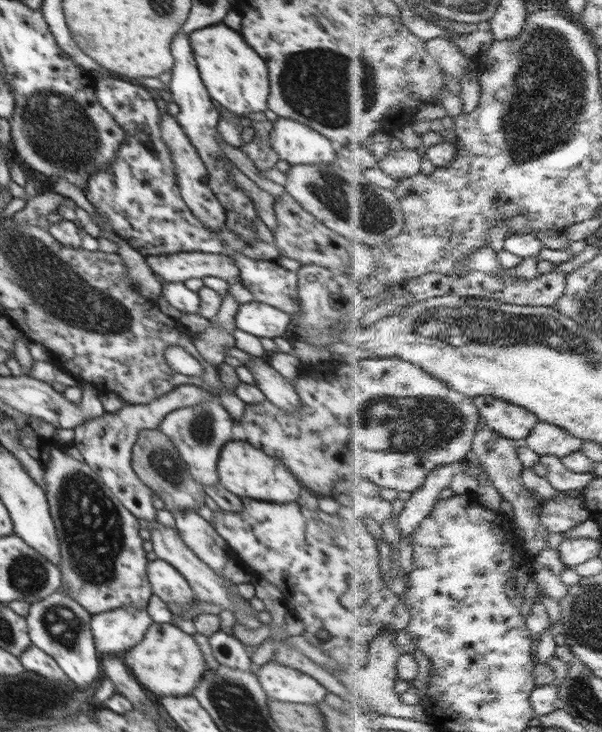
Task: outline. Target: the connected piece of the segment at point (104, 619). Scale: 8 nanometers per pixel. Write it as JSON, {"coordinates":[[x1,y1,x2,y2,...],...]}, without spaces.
{"coordinates":[[123,606,94,614,90,626,96,650,107,655,123,655,140,642,153,623,146,607]]}

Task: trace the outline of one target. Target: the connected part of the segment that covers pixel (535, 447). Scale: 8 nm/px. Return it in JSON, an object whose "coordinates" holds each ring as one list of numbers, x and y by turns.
{"coordinates":[[543,421,525,444,541,457,552,454,562,459,584,449,584,439,574,436,566,428]]}

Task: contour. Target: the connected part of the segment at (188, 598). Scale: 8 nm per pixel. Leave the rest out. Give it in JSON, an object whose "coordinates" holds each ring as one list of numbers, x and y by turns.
{"coordinates":[[159,559,148,562,146,574,153,594,156,594,168,606,170,603,185,605,196,600,195,592,188,581,168,562]]}

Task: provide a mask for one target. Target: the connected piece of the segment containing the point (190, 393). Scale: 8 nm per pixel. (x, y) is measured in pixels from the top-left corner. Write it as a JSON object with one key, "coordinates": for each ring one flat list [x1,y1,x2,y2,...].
{"coordinates":[[183,384,149,403,124,404,114,413,106,412,102,416,88,419,88,422,73,429,72,444,83,456,86,465,102,478,102,482,118,498,124,508,138,519,152,521,156,519,157,510,152,504,152,490,143,484,132,470,132,446,142,430,159,428,162,419,170,411,178,410,180,407,194,406,208,399,218,399,218,395,213,396,207,391,202,391,196,385]]}

